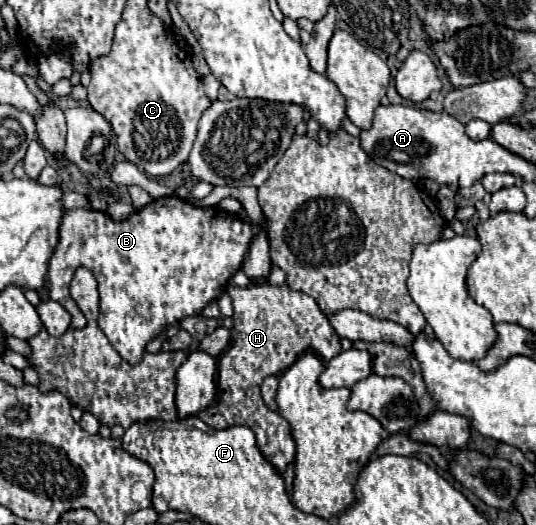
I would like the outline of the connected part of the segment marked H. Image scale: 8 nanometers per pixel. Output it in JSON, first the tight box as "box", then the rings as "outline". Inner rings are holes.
{"box":[199,283,341,475],"outline":[[[253,283],[253,287],[227,287],[227,295],[235,309],[231,345],[219,357],[219,389],[215,405],[199,413],[199,419],[213,429],[247,425],[255,433],[263,457],[283,475],[285,467],[293,463],[295,445],[287,421],[263,403],[259,385],[265,377],[287,371],[305,353],[315,353],[329,361],[341,351],[341,343],[319,305],[309,295],[289,289],[289,285]]]}

